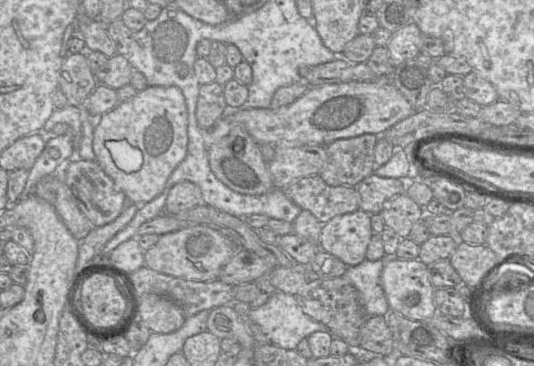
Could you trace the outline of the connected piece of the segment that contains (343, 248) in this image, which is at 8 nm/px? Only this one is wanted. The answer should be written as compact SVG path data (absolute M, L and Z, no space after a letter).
M361 209L337 215L322 226L319 246L348 266L366 259L366 251L373 235L371 215Z

